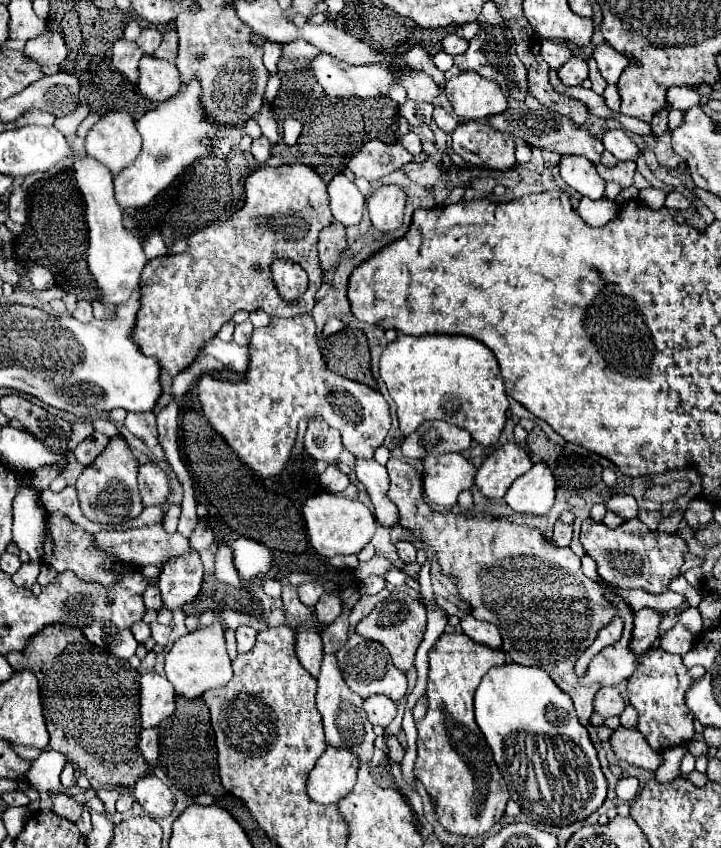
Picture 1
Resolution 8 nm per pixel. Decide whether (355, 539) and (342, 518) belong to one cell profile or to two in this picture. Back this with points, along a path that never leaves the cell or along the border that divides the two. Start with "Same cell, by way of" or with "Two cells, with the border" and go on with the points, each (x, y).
Same cell, by way of (354, 528)

